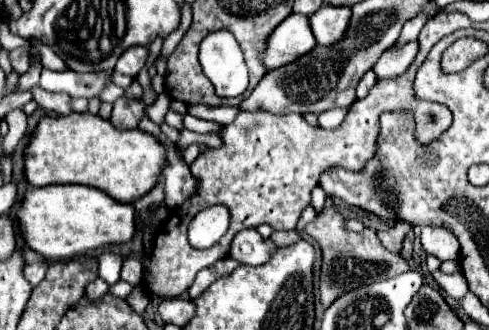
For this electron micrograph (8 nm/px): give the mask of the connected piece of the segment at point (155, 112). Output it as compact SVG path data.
M160 93L160 95L154 99L154 103L146 107L146 115L148 115L156 125L160 125L160 123L164 121L164 115L166 115L168 107L170 107L170 97L168 97L166 93Z

